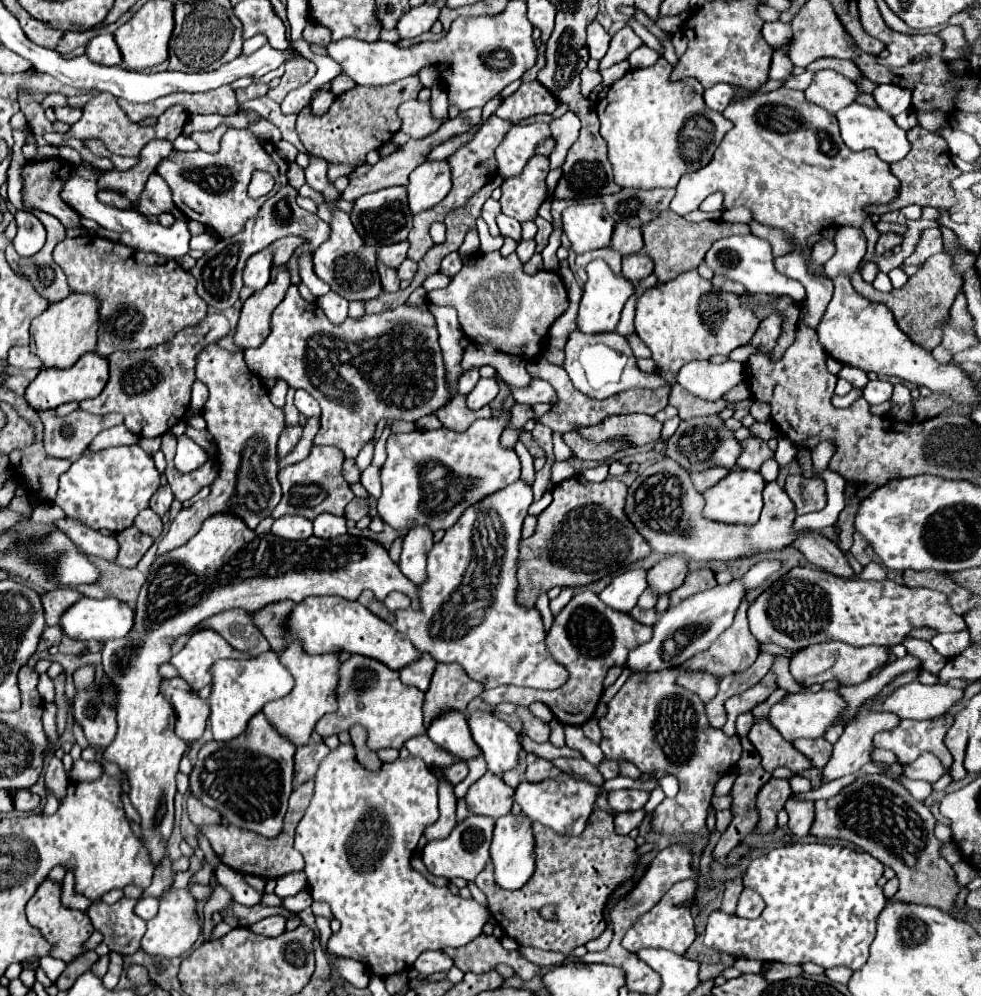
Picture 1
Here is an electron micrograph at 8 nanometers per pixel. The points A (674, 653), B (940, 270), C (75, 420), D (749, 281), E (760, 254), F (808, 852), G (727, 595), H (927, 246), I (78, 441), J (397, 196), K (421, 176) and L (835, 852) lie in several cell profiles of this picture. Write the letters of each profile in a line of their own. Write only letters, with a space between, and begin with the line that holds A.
A G
B
C I
D E
F L
H
J
K

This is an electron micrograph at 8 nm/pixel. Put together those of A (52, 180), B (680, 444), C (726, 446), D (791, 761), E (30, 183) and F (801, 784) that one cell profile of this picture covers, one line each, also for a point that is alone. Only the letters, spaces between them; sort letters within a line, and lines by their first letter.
A E
B C
D
F

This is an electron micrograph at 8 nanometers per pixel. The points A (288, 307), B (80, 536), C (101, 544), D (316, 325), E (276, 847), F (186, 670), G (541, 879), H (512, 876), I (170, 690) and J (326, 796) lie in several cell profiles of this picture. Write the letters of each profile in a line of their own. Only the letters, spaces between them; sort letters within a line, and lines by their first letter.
A D
B C
E
F
G
H
I
J

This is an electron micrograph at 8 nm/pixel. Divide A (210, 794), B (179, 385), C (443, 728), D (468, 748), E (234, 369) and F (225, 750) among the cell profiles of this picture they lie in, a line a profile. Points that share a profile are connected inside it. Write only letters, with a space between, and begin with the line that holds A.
A F
B
C D
E

